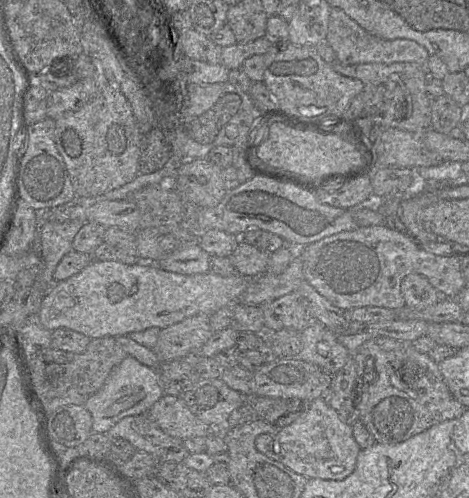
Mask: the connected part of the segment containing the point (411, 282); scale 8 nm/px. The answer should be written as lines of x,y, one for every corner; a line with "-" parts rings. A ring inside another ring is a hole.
411,273
404,277
401,283
401,292
406,306
419,310
437,303
442,298
429,280
417,273

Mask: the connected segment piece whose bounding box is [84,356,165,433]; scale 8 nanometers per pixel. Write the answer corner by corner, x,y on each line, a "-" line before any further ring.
127,356
111,371
102,388
88,399
84,407
92,415
93,432
107,433
121,419
147,413
164,395
158,371

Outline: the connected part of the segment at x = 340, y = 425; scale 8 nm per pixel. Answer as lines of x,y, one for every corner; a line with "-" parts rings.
324,398
307,404
302,415
290,425
279,429
276,435
261,434
255,443
259,452
298,474
309,479
335,481
344,480
355,470
361,450
353,437
352,426
343,422

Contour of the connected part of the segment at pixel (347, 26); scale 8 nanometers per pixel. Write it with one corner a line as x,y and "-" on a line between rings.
331,8
325,39
335,51
337,60
344,65
395,62
412,62
425,65
430,56
427,49
414,40
385,40
369,34
340,8

